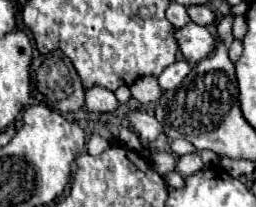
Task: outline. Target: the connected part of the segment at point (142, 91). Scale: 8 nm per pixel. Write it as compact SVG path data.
M144 76L144 78L138 78L132 86L132 96L138 100L138 102L158 102L158 98L162 96L162 88L158 86L156 78L152 76Z

